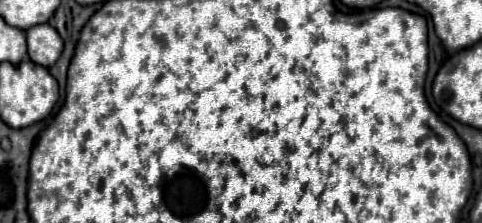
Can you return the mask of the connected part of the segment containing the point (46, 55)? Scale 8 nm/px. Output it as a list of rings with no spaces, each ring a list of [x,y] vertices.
[[[49,23],[35,25],[35,27],[27,29],[25,33],[27,33],[29,59],[37,65],[51,67],[63,51],[63,41],[61,41],[59,33]]]

